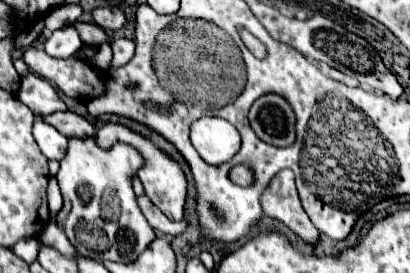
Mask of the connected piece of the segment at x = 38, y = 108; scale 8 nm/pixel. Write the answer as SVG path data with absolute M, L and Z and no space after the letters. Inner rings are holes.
M30 73L22 77L22 87L18 91L18 99L28 105L36 115L48 115L54 111L66 111L66 103L60 99L56 89L44 81L42 77Z

